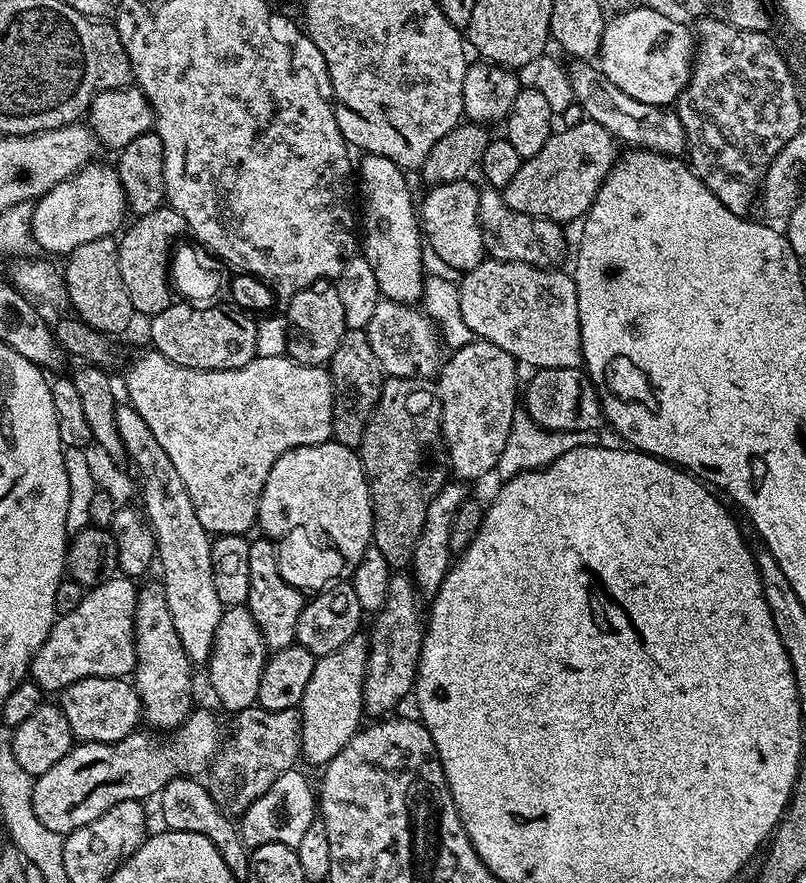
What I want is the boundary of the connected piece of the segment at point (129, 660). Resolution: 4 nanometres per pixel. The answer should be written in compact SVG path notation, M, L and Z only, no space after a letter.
M123 574L111 576L97 588L87 589L82 602L78 602L75 610L70 610L70 614L60 616L52 625L46 642L42 642L38 654L32 660L31 679L35 680L39 688L44 689L45 693L59 694L63 692L66 686L70 686L82 678L114 678L115 676L124 678L135 673L137 595L137 581Z

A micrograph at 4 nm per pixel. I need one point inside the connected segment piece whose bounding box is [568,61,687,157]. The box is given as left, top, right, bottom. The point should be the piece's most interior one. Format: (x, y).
(655, 127)

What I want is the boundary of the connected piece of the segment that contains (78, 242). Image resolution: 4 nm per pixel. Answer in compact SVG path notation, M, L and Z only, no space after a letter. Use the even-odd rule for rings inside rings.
M93 162L78 169L70 179L58 182L58 186L35 201L32 239L37 249L40 247L46 251L43 253L67 254L82 246L82 242L94 242L94 238L119 233L125 223L124 215L127 217L129 212L128 199L115 167L111 163Z

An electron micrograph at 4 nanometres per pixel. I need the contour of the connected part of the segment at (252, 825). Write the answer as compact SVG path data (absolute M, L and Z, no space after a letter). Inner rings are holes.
M291 770L280 778L260 798L239 817L238 827L242 842L249 849L267 844L285 844L296 848L298 842L318 820L318 796L314 784L307 780L299 770Z

